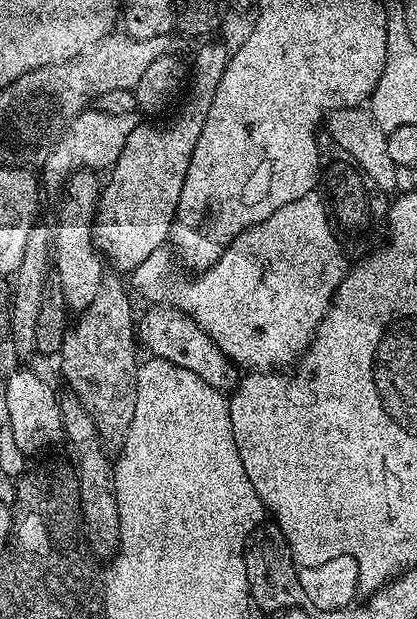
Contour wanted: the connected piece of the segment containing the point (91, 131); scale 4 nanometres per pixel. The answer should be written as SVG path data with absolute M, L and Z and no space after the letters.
M87 109L79 113L66 126L62 138L51 147L45 163L40 168L40 183L45 194L47 191L50 195L61 196L66 180L75 172L89 169L95 173L102 173L113 167L120 157L120 149L124 149L124 141L128 141L131 126L132 119L129 115L117 115L97 109Z

